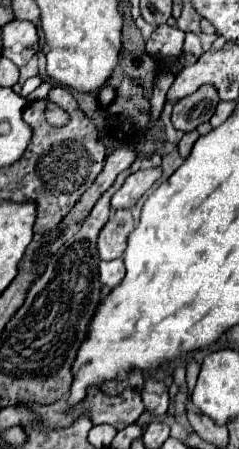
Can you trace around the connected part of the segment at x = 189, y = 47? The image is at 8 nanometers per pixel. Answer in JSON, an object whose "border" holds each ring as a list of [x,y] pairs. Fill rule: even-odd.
{"border":[[[187,32],[183,45],[184,54],[192,54],[199,58],[203,54],[203,46],[201,46],[201,40],[197,34],[193,32]]]}

